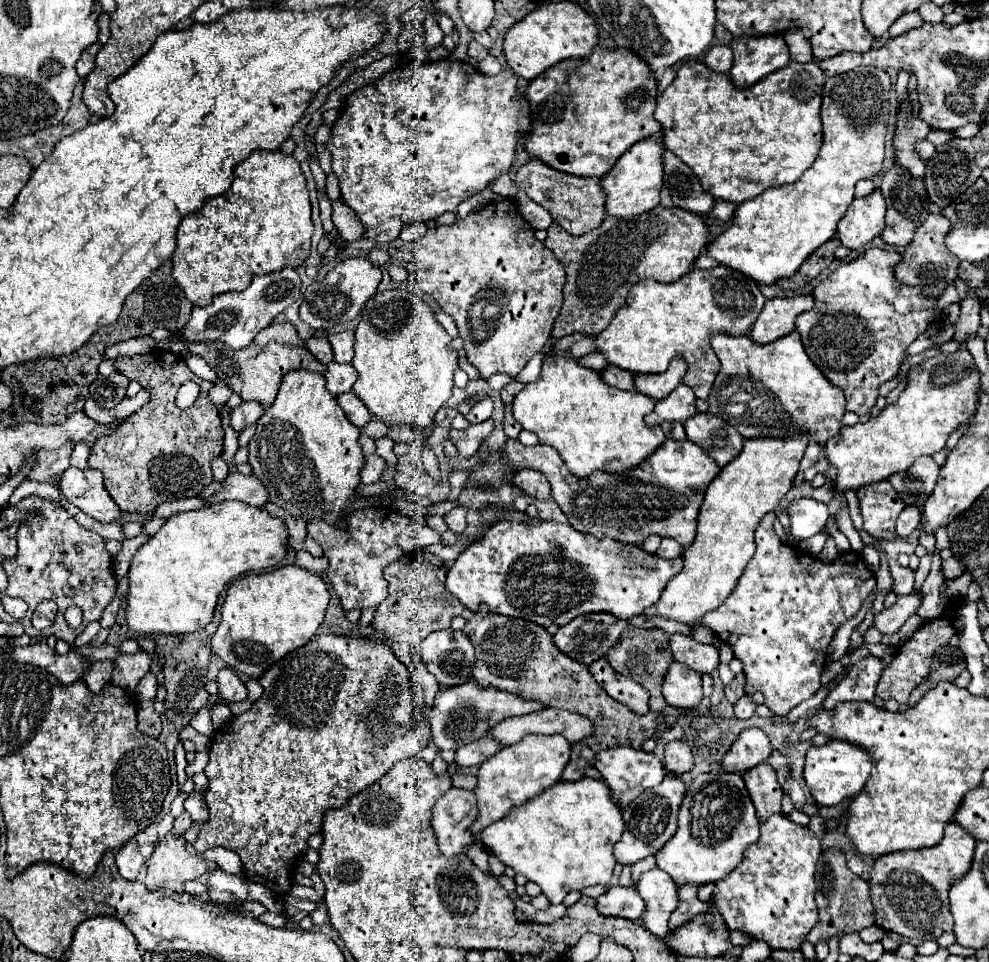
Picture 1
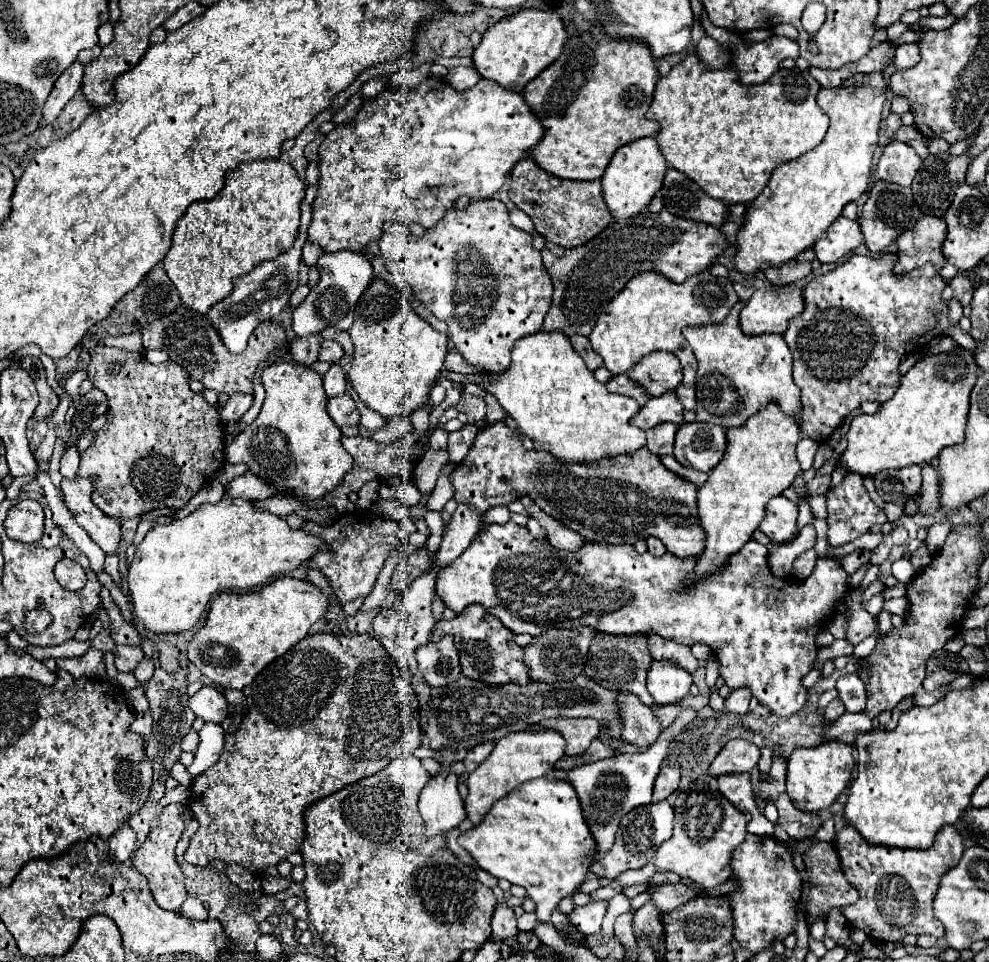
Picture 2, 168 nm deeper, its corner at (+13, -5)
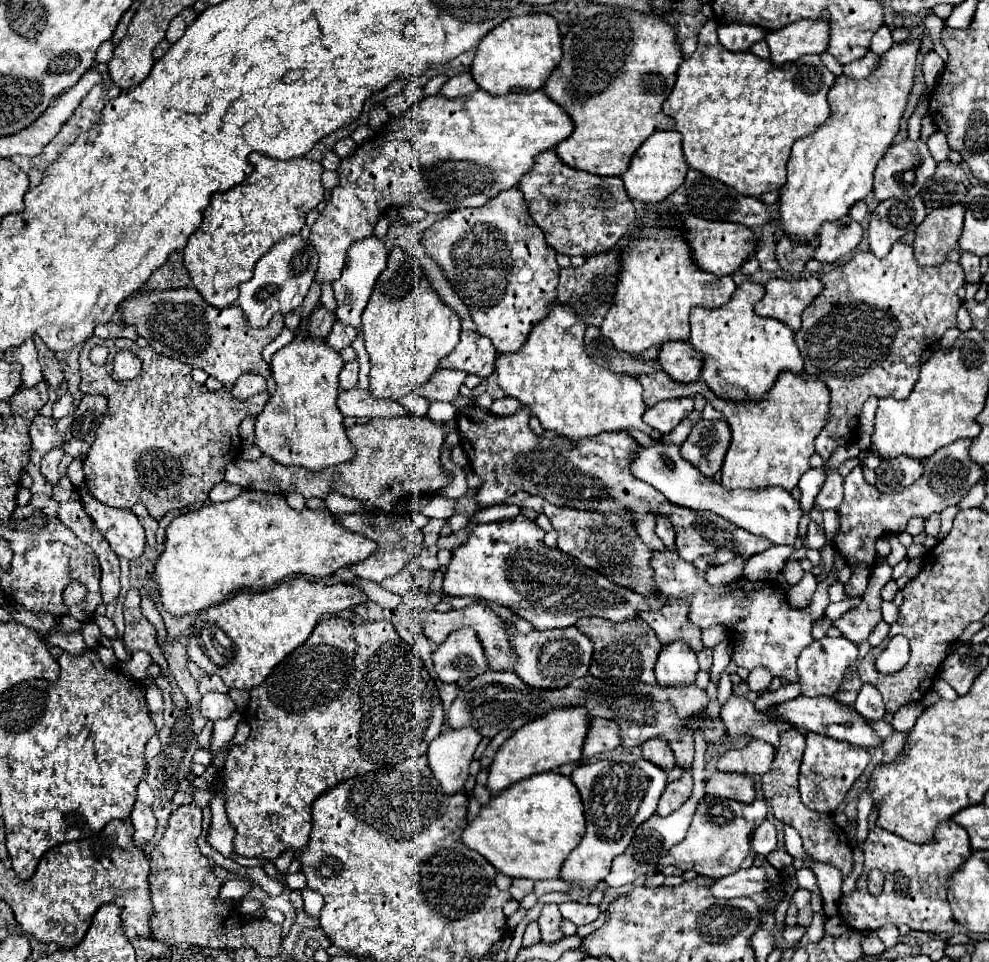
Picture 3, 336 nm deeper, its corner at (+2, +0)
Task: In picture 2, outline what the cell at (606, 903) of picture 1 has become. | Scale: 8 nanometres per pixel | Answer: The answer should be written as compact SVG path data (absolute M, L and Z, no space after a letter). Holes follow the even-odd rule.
M592 901L584 907L574 907L574 911L568 917L578 931L586 935L596 935L600 933L606 909L608 909L608 901Z

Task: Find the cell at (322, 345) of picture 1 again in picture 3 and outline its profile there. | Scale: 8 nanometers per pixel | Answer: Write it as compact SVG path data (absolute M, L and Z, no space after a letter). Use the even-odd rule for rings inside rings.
M319 306L319 308L315 308L315 310L311 312L307 332L309 332L313 338L327 338L327 334L331 332L333 322L335 322L335 312L327 310L325 306Z

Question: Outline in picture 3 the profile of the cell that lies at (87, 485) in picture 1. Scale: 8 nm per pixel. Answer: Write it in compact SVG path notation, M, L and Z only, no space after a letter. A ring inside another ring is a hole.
M91 494L83 496L85 512L109 542L109 548L127 560L137 560L145 550L145 530L131 510L117 510L101 504Z

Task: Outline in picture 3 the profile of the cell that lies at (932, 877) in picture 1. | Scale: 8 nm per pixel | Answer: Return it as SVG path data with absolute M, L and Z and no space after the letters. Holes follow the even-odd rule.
M877 812L869 814L869 836L863 848L865 870L857 880L851 894L843 894L839 900L839 916L847 926L855 930L877 930L883 924L907 924L911 930L927 934L951 934L955 920L947 902L947 880L949 876L967 860L971 854L971 844L967 832L953 820L941 822L935 828L934 840L929 844L911 844L875 824ZM879 868L885 874L885 886L881 896L871 896L867 892L869 870Z

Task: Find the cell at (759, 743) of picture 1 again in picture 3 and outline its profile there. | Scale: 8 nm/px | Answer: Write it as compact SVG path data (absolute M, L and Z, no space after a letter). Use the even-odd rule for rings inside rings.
M751 740L745 748L729 750L717 762L719 772L737 772L745 776L763 776L773 762L775 748L765 740Z

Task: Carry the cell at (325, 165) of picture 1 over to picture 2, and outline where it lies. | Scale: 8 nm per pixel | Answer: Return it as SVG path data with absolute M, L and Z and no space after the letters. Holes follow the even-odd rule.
M309 185L305 191L305 197L301 205L301 219L299 227L299 236L296 245L288 249L284 255L276 257L274 261L264 261L262 265L256 265L250 273L236 277L234 281L234 291L222 299L220 303L212 305L212 309L204 315L212 327L218 329L226 349L230 353L240 353L246 349L248 337L252 331L264 323L274 319L290 301L290 295L298 287L298 263L302 257L302 245L306 243L306 229L309 228L312 212L311 205L317 195L318 185Z

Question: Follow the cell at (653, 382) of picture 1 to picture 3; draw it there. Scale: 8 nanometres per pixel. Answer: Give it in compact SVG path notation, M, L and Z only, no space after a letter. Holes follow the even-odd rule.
M671 340L661 346L659 352L661 368L677 382L695 382L703 368L703 356L689 344Z

